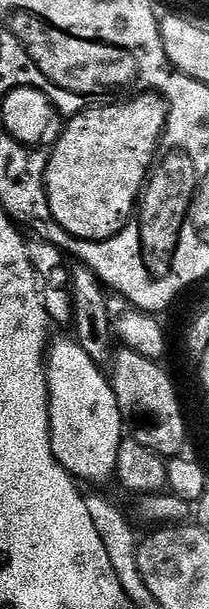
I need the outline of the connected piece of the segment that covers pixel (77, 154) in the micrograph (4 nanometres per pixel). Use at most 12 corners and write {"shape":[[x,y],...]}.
{"shape":[[141,92],[70,117],[46,198],[79,241],[120,234],[167,125]]}

